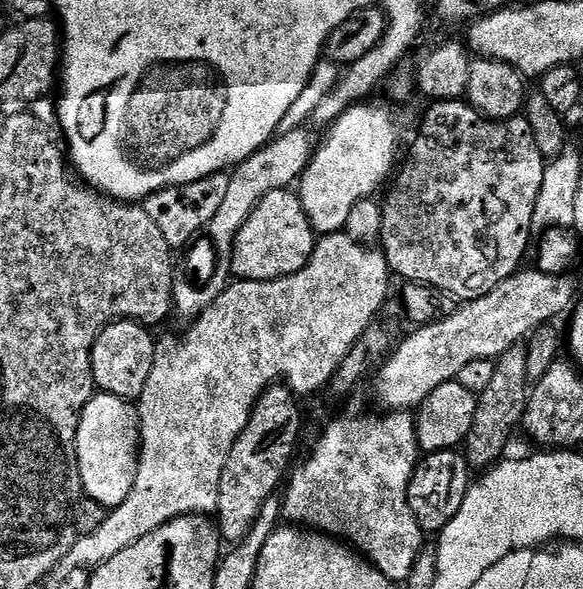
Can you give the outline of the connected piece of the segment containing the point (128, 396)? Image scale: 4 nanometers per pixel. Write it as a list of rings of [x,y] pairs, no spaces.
[[[122,319],[108,325],[93,345],[93,383],[102,393],[133,403],[140,398],[153,367],[155,340],[148,328]]]

